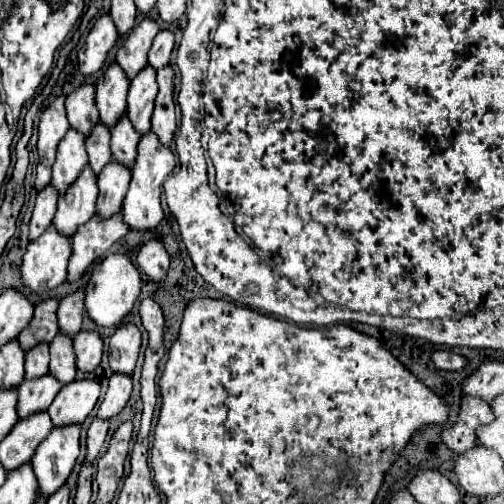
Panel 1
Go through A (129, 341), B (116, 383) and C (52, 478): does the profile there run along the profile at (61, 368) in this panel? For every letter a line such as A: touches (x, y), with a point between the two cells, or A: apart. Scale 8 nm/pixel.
A: apart
B: apart
C: apart

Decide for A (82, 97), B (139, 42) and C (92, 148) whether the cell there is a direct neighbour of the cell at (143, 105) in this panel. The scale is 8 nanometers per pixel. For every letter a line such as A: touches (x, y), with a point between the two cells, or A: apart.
A: apart
B: touches (139, 72)
C: apart

